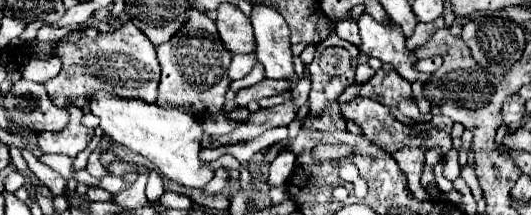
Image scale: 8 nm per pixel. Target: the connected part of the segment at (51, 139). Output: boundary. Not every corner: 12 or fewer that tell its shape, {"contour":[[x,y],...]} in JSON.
{"contour":[[76,105],[60,133],[40,133],[42,153],[62,153],[74,159],[94,137],[80,119]]}

